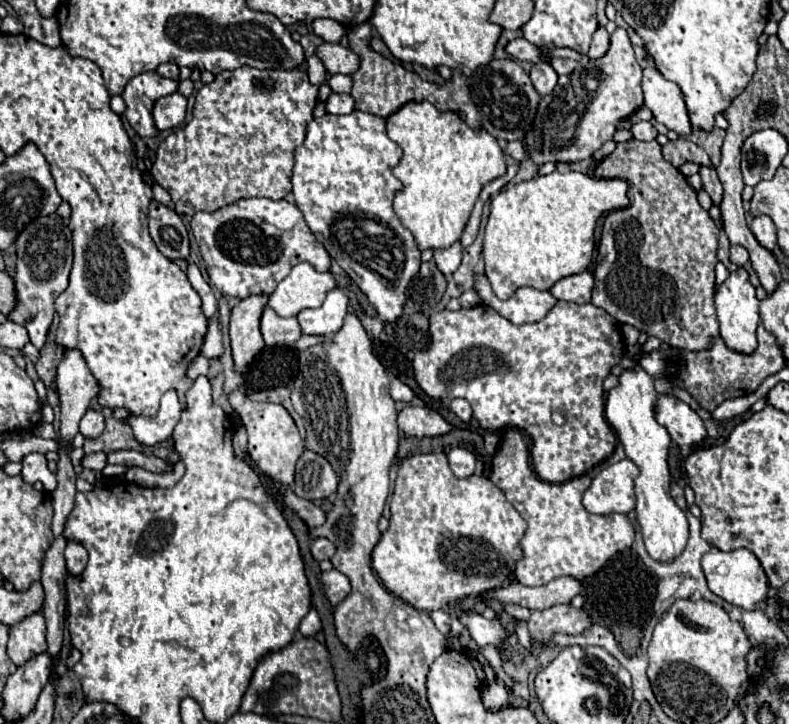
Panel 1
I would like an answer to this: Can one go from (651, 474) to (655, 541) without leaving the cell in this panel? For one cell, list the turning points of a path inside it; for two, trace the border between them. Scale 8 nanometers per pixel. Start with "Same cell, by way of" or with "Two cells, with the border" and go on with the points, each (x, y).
Same cell, by way of (653, 507)

